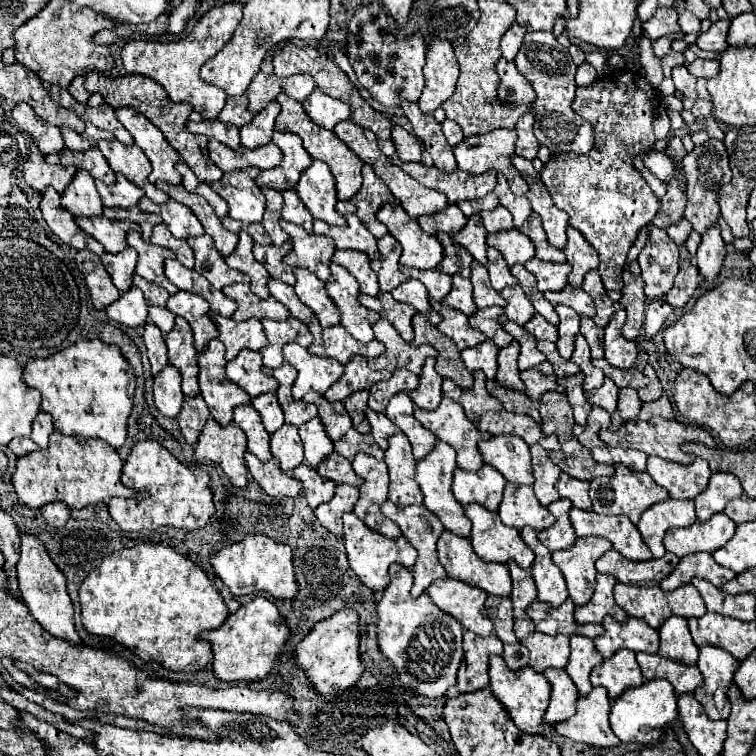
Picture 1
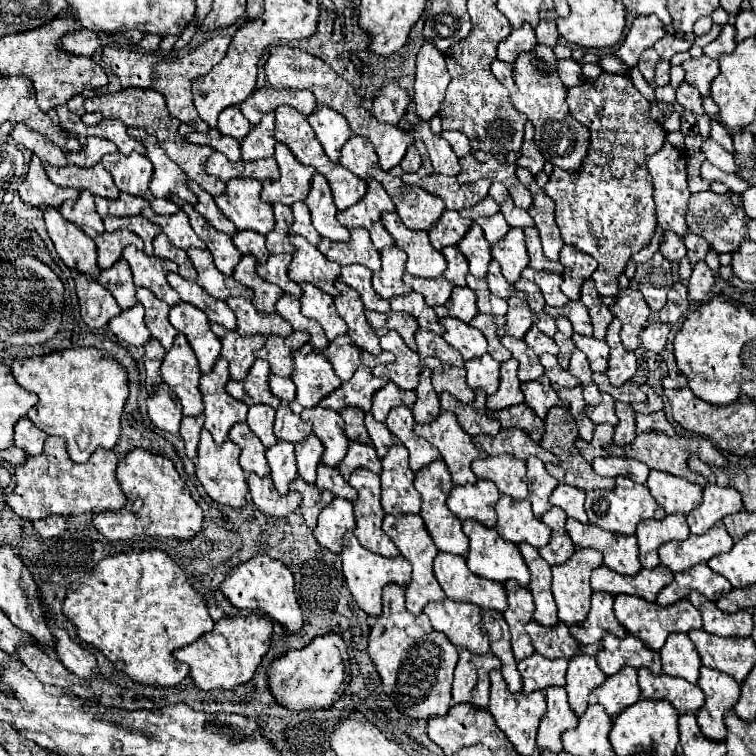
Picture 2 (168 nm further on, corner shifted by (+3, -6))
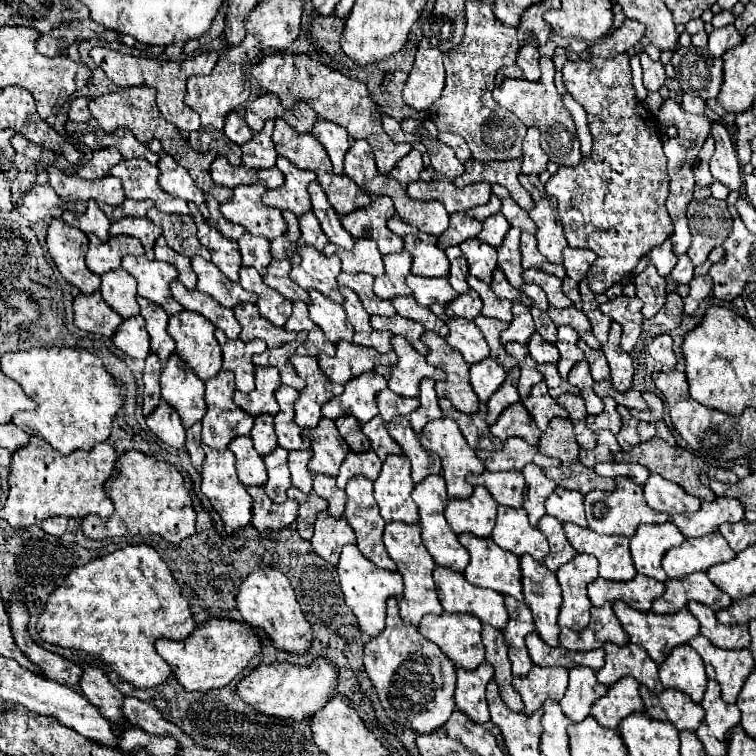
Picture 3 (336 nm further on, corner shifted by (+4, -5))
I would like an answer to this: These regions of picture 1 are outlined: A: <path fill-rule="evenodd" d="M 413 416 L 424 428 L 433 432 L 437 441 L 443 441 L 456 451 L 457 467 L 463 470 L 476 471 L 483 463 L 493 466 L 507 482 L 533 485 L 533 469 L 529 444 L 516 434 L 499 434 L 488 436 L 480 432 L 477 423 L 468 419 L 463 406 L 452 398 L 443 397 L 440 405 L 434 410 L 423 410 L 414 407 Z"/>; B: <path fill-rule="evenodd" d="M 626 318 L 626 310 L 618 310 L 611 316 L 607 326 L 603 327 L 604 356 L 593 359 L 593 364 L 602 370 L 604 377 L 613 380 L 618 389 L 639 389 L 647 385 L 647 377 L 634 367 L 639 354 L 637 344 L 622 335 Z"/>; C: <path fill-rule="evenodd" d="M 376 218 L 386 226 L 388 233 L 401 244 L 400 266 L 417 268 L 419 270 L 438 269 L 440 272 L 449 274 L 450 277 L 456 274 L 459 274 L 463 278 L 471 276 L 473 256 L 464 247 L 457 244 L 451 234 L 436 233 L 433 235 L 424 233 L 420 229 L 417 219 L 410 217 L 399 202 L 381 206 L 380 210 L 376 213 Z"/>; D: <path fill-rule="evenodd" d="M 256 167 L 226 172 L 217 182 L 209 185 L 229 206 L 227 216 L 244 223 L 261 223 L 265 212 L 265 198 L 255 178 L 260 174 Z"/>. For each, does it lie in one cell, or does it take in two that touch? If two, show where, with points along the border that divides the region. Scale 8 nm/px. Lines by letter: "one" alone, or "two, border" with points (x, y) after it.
A: two, border (488, 436), (477, 444), (483, 462)
B: two, border (603, 357), (616, 367), (624, 369), (633, 367)
C: two, border (435, 235), (442, 248), (442, 257), (437, 264), (437, 268)
D: one

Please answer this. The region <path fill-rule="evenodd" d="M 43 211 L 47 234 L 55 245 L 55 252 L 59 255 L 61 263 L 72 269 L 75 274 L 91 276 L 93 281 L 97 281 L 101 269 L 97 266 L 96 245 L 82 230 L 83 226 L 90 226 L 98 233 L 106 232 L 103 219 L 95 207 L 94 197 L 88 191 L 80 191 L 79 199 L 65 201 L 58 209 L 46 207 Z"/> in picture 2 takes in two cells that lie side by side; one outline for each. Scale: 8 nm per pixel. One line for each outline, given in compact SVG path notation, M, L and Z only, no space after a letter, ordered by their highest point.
M80 191L79 199L65 201L59 208L59 213L65 220L83 228L90 226L96 232L106 232L104 222L94 204L94 197L88 191Z
M46 207L43 211L47 234L61 263L75 274L91 276L93 281L97 281L101 269L97 266L95 242L82 228L65 220L59 209Z

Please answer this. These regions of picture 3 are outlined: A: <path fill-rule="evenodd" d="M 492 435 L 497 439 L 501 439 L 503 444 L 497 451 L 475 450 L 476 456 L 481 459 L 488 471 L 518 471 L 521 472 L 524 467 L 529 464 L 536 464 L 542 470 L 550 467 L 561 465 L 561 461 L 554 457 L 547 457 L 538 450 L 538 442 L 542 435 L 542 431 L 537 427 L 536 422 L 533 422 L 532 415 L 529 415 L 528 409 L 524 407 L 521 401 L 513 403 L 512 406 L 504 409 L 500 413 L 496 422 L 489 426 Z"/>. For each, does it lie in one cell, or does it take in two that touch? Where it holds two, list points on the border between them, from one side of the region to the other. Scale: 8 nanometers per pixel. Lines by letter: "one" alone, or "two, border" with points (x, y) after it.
A: two, border (503, 442), (508, 437), (520, 437), (536, 446)

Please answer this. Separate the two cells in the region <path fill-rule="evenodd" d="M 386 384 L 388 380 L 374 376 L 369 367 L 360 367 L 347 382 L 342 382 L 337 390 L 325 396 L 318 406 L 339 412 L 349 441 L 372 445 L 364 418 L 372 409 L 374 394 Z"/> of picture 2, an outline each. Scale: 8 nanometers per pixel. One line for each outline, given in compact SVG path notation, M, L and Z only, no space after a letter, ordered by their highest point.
M360 367L347 382L342 382L337 390L325 396L318 406L335 412L340 412L347 407L355 407L369 413L374 394L386 384L388 380L374 376L369 367Z
M347 407L341 409L339 415L345 423L344 432L349 441L372 445L367 428L364 426L366 412L363 412L360 408Z

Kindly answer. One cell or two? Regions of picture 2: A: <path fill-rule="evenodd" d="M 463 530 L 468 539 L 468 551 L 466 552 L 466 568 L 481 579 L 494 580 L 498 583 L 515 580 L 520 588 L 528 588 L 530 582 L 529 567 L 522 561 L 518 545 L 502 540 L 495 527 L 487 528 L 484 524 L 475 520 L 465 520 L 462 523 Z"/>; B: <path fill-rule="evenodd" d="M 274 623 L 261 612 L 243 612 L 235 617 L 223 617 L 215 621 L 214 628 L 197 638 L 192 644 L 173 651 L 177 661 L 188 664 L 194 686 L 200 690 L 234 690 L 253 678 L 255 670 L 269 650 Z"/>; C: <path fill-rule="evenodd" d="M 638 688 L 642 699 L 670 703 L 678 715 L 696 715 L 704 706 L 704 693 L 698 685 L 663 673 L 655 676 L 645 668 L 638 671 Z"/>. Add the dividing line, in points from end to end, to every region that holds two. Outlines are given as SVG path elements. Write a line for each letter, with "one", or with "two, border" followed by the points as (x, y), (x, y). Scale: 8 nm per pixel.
A: one
B: one
C: one

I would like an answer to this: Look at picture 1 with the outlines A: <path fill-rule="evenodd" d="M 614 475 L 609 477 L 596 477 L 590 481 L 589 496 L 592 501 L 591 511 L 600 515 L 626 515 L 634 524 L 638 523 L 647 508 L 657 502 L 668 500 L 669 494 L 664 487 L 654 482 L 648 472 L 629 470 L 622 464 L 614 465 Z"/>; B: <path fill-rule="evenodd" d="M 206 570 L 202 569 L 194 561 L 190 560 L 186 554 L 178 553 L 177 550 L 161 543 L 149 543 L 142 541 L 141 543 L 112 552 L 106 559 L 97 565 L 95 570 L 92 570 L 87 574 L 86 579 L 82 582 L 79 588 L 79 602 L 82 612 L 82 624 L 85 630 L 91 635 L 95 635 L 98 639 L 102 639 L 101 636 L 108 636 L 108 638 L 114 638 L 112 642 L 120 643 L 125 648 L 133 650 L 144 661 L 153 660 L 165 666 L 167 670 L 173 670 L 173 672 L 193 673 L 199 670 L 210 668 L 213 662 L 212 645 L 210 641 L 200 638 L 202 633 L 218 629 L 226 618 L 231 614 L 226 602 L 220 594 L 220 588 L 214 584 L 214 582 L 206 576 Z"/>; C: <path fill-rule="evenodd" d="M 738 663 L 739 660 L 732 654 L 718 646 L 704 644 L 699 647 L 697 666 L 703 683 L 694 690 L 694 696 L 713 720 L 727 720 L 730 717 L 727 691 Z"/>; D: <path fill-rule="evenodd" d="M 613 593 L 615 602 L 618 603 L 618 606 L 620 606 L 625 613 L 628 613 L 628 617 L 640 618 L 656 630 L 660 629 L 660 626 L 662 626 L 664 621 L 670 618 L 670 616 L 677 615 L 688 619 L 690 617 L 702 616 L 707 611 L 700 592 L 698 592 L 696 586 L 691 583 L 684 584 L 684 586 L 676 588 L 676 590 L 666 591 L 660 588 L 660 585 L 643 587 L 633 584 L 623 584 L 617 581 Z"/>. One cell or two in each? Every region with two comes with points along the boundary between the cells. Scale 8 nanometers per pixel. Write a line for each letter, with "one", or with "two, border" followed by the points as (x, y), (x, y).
A: one
B: one
C: one
D: one

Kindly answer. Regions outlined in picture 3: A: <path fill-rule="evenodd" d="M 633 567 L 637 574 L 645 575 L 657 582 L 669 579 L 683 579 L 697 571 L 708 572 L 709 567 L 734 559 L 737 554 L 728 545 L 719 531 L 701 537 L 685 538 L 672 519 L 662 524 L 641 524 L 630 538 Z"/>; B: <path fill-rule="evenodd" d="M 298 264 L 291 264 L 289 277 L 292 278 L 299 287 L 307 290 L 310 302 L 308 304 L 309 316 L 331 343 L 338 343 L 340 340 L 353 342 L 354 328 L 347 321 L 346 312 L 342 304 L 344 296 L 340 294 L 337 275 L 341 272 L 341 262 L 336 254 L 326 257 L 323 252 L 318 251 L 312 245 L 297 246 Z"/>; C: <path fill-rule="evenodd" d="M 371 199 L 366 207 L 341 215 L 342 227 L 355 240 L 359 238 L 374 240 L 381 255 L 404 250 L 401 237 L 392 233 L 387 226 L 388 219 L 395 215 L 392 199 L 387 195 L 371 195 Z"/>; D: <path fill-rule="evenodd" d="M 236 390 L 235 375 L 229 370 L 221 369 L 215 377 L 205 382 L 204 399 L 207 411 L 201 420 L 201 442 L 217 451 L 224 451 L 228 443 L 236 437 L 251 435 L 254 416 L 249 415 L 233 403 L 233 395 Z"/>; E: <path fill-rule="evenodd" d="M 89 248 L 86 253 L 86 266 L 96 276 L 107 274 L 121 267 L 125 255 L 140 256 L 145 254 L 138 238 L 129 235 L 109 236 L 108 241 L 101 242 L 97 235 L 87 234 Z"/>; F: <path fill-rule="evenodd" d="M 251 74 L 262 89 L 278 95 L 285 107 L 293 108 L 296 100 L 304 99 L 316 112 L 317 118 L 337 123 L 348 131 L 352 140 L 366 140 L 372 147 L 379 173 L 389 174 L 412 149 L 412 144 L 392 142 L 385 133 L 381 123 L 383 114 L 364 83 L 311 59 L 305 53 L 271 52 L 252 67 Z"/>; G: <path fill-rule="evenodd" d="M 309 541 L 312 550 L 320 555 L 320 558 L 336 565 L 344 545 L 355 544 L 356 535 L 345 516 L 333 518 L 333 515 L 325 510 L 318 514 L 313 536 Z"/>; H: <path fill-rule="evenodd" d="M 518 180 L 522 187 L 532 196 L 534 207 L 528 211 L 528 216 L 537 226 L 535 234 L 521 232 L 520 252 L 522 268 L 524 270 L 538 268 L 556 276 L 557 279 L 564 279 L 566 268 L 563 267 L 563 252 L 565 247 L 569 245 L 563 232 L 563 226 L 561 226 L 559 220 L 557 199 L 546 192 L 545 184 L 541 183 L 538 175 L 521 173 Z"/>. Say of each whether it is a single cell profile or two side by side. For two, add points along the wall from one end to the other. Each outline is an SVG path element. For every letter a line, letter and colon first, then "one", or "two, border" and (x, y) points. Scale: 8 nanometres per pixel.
A: two, border (685, 538), (678, 546), (673, 546), (669, 549), (660, 560), (663, 571), (669, 578)
B: two, border (307, 290), (315, 288), (341, 304)
C: one
D: one
E: one
F: one
G: one
H: two, border (535, 234), (537, 248), (552, 262), (562, 264)

